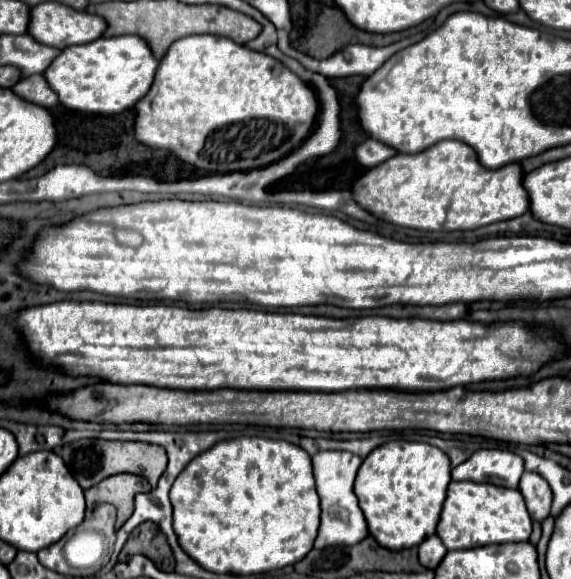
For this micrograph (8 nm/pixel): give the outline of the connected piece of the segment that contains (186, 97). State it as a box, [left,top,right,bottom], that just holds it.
[135,34,317,172]

